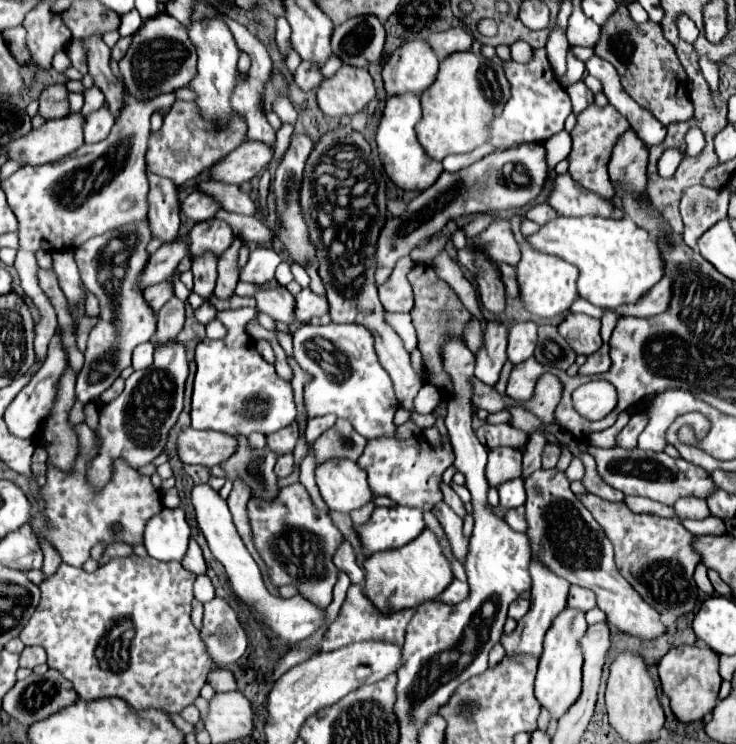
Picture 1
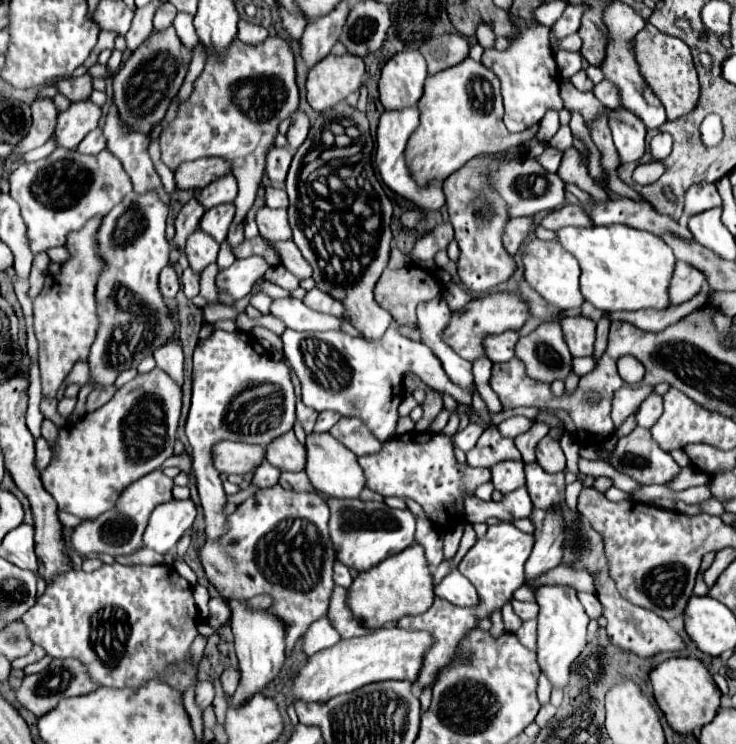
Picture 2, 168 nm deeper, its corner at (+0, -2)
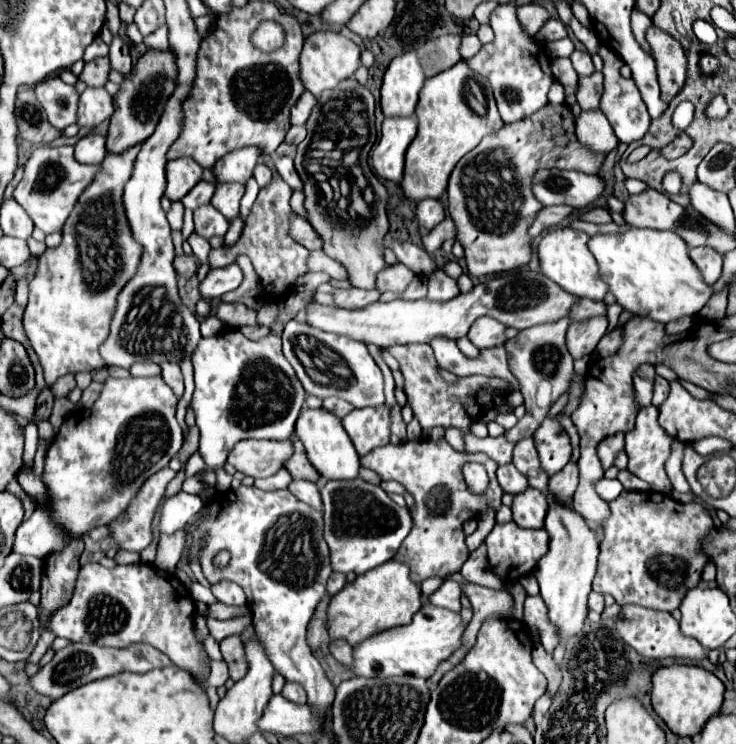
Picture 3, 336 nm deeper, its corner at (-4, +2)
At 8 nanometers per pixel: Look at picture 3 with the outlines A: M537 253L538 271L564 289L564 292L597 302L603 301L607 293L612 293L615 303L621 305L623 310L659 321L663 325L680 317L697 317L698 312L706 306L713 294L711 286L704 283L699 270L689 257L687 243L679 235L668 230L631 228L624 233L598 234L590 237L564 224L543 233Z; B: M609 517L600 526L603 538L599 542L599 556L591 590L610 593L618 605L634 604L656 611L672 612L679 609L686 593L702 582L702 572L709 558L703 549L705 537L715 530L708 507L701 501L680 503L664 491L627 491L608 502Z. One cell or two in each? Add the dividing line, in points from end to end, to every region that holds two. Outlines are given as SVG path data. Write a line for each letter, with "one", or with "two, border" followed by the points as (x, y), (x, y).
A: two, border (590, 237), (586, 243), (587, 249), (595, 259), (598, 277), (605, 284), (609, 292)
B: one

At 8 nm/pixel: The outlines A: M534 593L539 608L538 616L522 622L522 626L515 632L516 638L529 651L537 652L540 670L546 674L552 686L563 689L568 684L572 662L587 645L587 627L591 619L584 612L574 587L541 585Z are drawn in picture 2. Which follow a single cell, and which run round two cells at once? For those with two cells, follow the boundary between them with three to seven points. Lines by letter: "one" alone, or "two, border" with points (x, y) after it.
A: two, border (537, 618), (536, 635), (537, 651)

